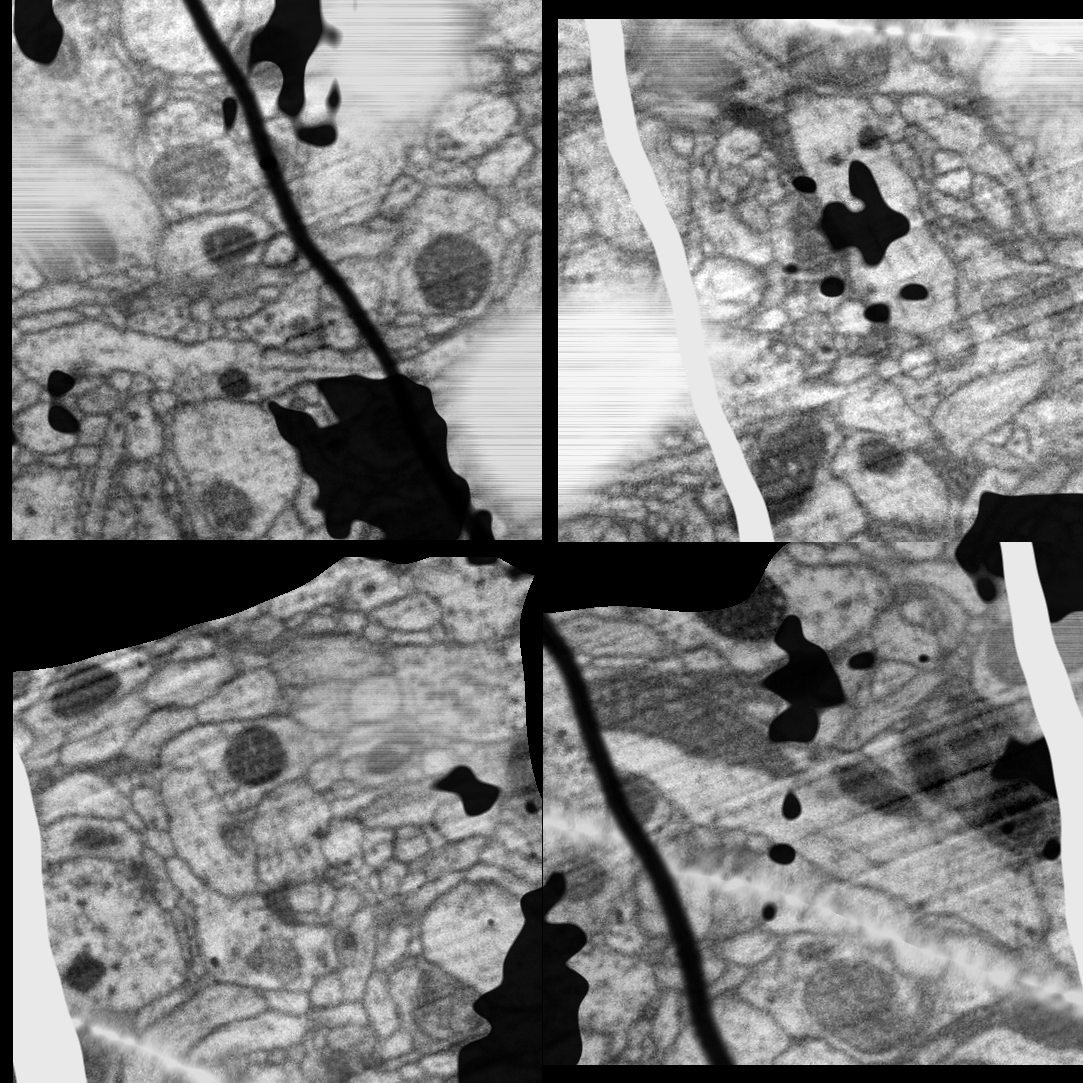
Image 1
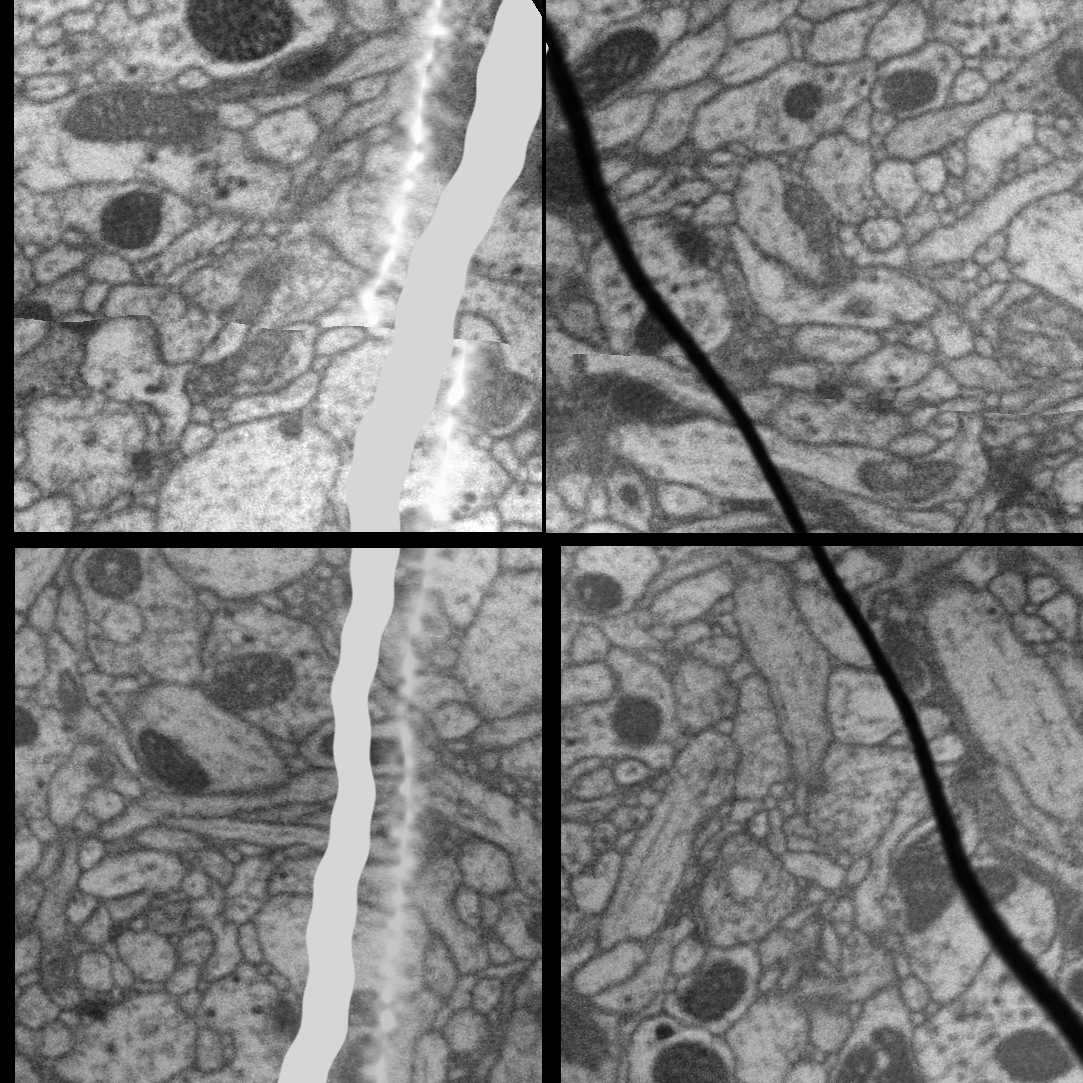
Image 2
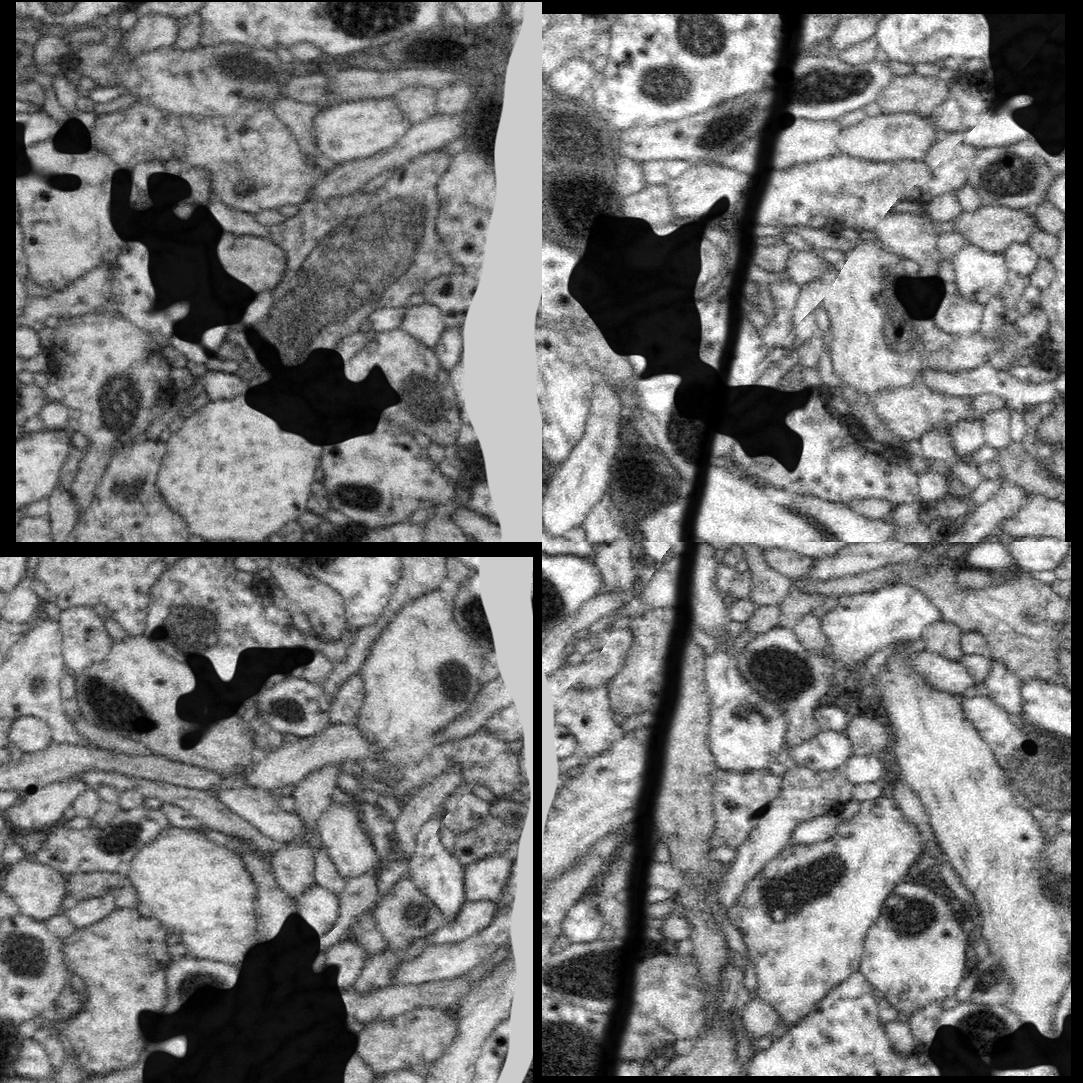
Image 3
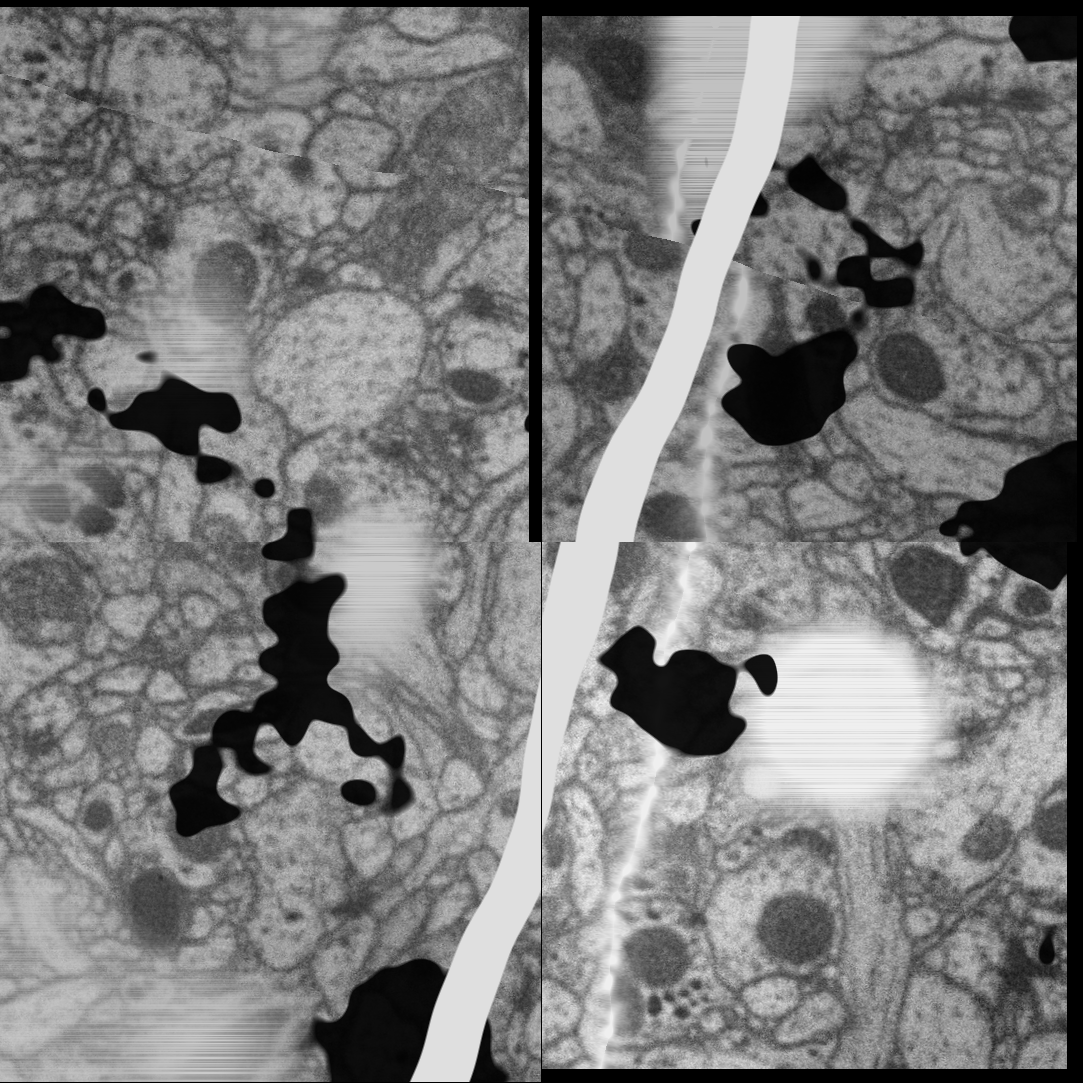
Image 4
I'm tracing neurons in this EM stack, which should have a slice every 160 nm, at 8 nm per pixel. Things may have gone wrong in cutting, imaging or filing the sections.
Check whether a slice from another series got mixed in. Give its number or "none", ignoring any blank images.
none

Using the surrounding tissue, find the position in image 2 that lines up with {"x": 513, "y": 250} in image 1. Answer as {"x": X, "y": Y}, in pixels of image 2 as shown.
{"x": 690, "y": 698}

